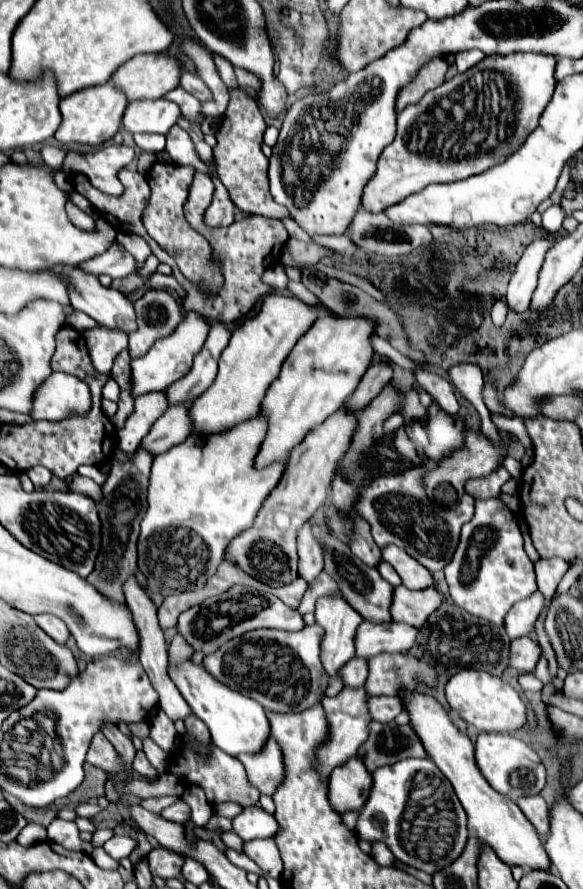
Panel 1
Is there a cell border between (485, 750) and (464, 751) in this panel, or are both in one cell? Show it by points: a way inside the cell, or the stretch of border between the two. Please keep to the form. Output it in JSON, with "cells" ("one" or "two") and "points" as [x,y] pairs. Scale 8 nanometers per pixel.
{"cells":"two","points":[[474,740],[476,762],[482,774],[490,783],[490,786],[500,794],[516,801]]}

